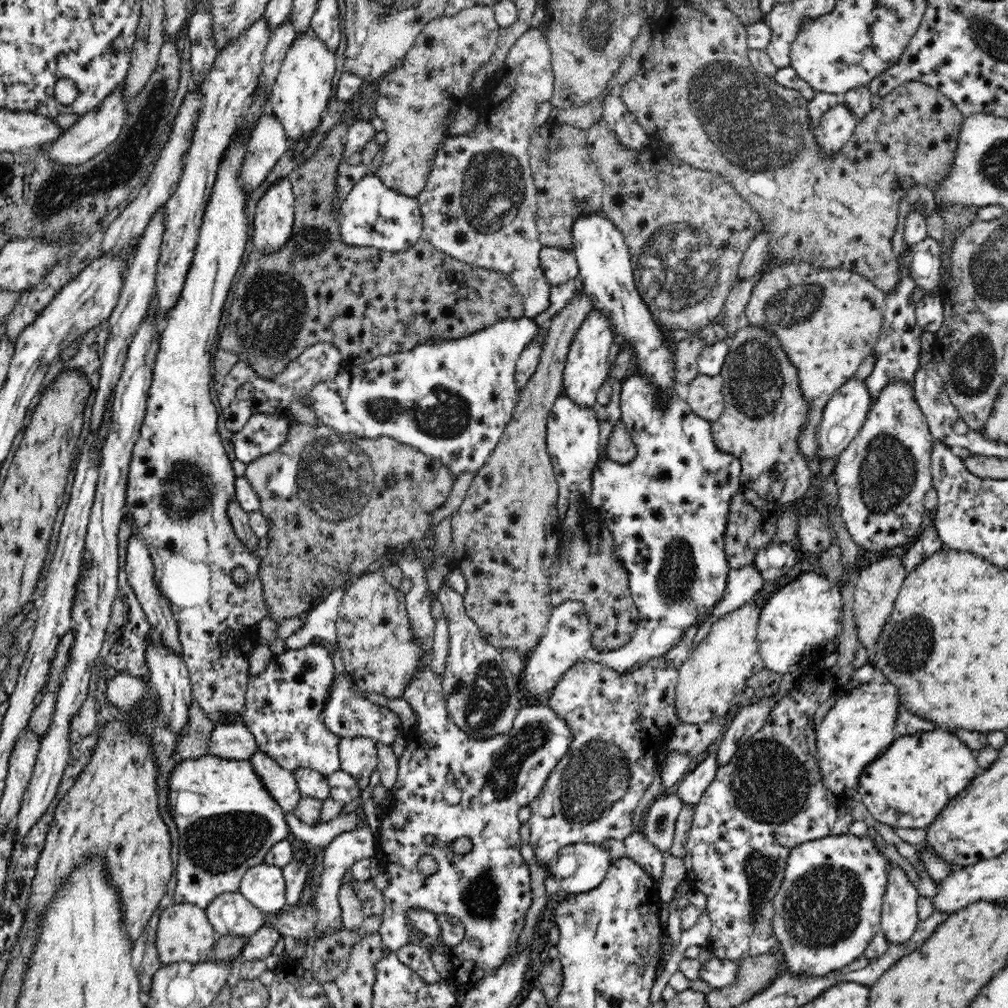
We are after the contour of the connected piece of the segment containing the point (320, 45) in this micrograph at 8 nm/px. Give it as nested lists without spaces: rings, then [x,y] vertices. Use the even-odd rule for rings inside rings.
[[[311,28],[297,34],[286,52],[271,90],[270,110],[279,118],[290,143],[301,141],[322,121],[328,100],[332,98],[334,55],[335,51],[318,38]]]

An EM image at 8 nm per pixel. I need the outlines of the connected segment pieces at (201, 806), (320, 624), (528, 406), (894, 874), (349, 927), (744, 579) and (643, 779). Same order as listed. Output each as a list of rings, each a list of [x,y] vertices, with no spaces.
[[[217,756],[180,760],[167,780],[167,804],[179,834],[178,859],[175,861],[176,887],[174,903],[190,903],[206,908],[220,893],[239,892],[240,882],[249,868],[262,864],[264,856],[276,842],[286,839],[288,825],[284,811],[268,795],[260,777],[248,760],[231,761]]]
[[[340,587],[333,590],[323,599],[322,604],[310,610],[302,627],[286,638],[286,648],[304,649],[312,645],[315,638],[327,640],[332,646],[337,644],[336,624],[345,589],[346,587]]]
[[[580,290],[562,306],[562,310],[550,318],[542,338],[540,358],[534,374],[519,392],[512,420],[506,425],[484,466],[474,473],[460,508],[450,516],[450,546],[455,550],[450,564],[452,568],[460,568],[460,573],[466,579],[466,590],[460,595],[467,616],[476,624],[487,644],[499,652],[516,650],[525,658],[536,650],[554,610],[549,571],[557,561],[556,552],[560,542],[555,520],[559,488],[547,449],[546,422],[552,406],[561,397],[560,388],[563,386],[563,372],[570,345],[592,308],[591,300],[584,290]]]
[[[894,867],[889,876],[881,912],[881,931],[888,946],[908,942],[920,921],[917,915],[916,888],[902,868]]]
[[[348,869],[343,875],[343,884],[338,890],[338,902],[340,903],[340,915],[342,915],[342,928],[346,932],[356,932],[363,925],[367,916],[362,910],[362,903],[358,901],[356,893],[352,891],[349,883],[353,878],[353,874]]]
[[[754,565],[743,566],[736,570],[731,569],[727,576],[724,596],[700,624],[698,637],[704,638],[710,628],[722,617],[735,612],[740,606],[746,605],[746,602],[751,602],[762,588],[762,584],[764,580]]]
[[[666,654],[647,659],[646,661],[643,666],[637,667],[637,670],[626,671],[624,673],[618,673],[612,669],[608,669],[608,666],[600,665],[600,663],[590,660],[577,661],[574,667],[571,667],[565,674],[562,674],[560,681],[552,688],[550,695],[542,701],[548,708],[552,709],[558,717],[566,721],[566,725],[568,725],[568,729],[570,729],[570,733],[573,737],[573,742],[568,753],[556,762],[556,766],[554,766],[552,772],[548,775],[548,780],[546,780],[542,790],[540,790],[537,797],[529,804],[530,810],[532,810],[532,814],[526,822],[530,828],[529,845],[534,851],[536,864],[544,868],[547,872],[550,864],[558,858],[559,850],[563,849],[565,846],[578,842],[601,845],[602,842],[608,839],[623,841],[634,832],[632,829],[632,815],[638,804],[640,804],[644,792],[648,790],[648,787],[654,781],[654,777],[658,775],[660,762],[658,761],[658,756],[667,749],[669,734],[672,734],[672,730],[682,724],[680,718],[678,718],[675,707],[675,690],[679,680],[679,668],[667,658]]]

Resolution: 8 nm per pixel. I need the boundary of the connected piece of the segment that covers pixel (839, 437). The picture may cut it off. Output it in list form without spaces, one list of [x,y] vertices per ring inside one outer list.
[[[852,376],[836,390],[825,405],[823,419],[819,426],[820,460],[837,457],[848,446],[848,443],[852,442],[857,430],[864,424],[872,404],[872,395],[863,379]]]

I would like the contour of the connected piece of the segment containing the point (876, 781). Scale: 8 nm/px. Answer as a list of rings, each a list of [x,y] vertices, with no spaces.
[[[934,730],[902,736],[864,768],[857,794],[877,822],[892,828],[927,828],[982,772],[974,752],[956,736]]]

